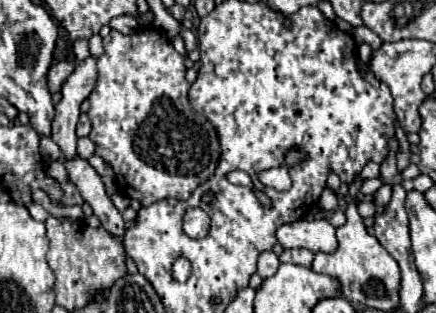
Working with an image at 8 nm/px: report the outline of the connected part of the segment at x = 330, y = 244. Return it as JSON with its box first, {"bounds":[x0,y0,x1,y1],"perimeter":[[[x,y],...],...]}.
{"bounds":[276,218,338,252],"perimeter":[[[318,218],[312,222],[296,220],[284,224],[276,232],[278,242],[284,248],[306,248],[310,252],[334,252],[338,248],[336,230],[326,218]]]}

